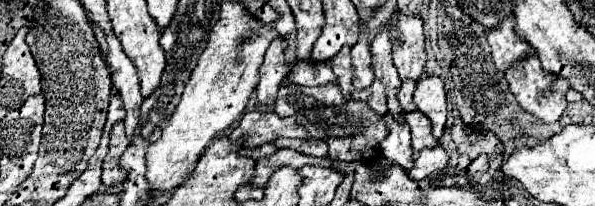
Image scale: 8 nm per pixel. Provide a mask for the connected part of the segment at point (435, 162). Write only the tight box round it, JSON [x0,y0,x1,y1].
[409,145,449,179]

